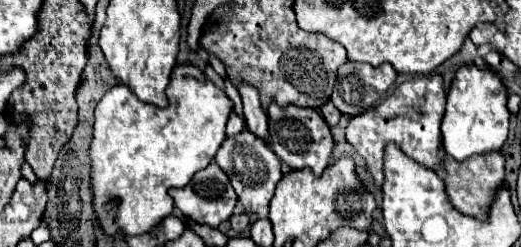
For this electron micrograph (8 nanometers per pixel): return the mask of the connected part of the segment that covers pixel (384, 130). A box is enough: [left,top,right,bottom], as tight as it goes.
[347,73,447,185]

